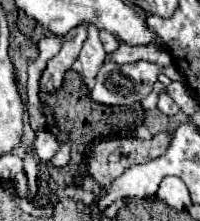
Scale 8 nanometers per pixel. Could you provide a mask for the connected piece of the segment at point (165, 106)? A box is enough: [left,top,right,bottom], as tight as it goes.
[158,93,180,115]

